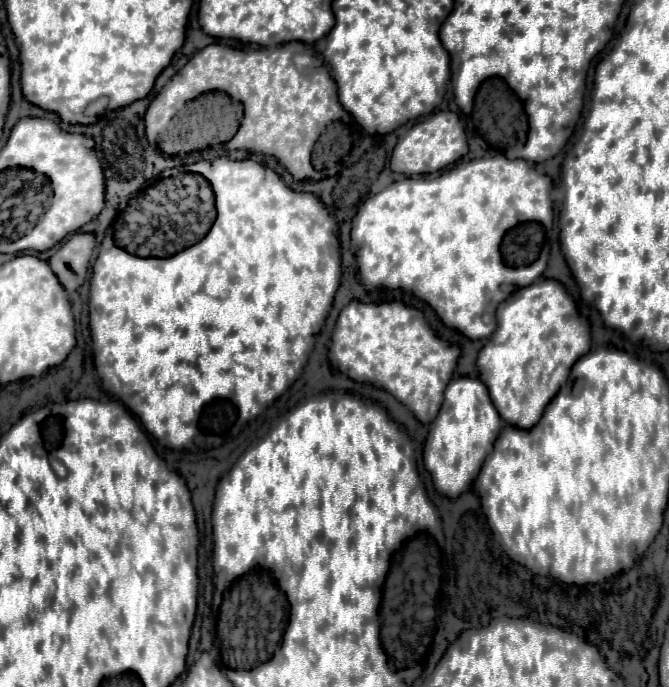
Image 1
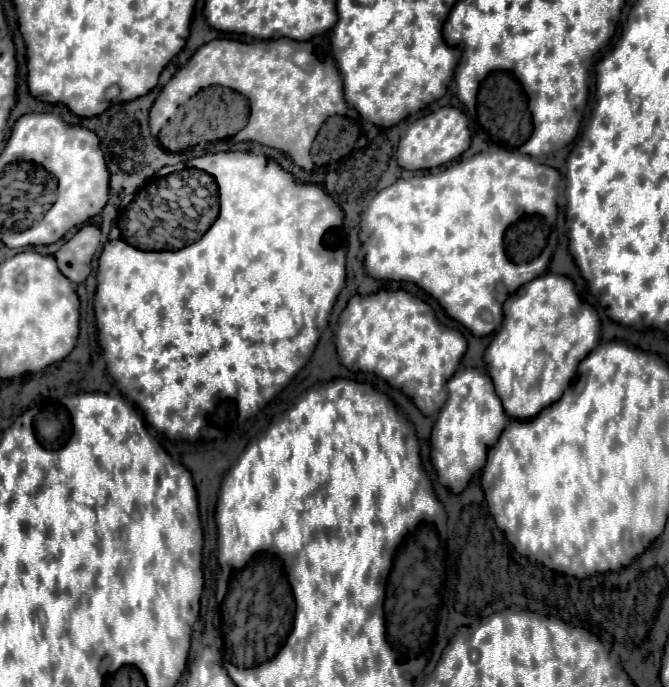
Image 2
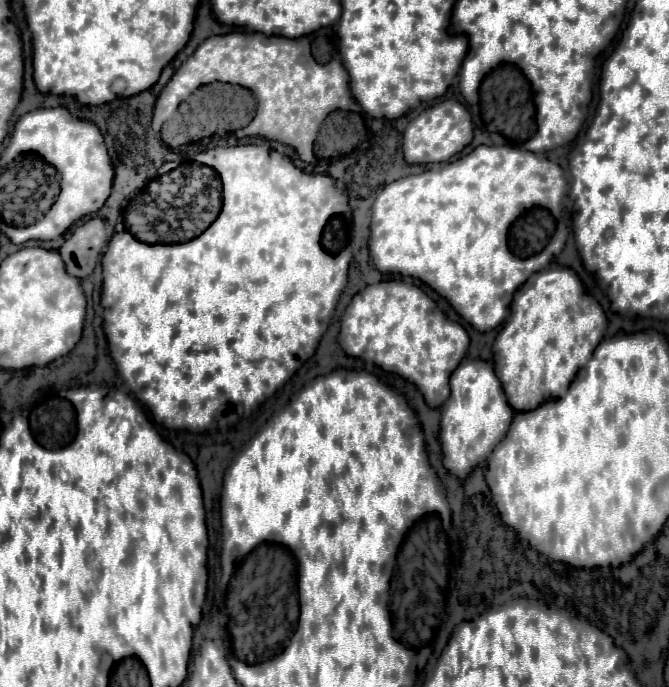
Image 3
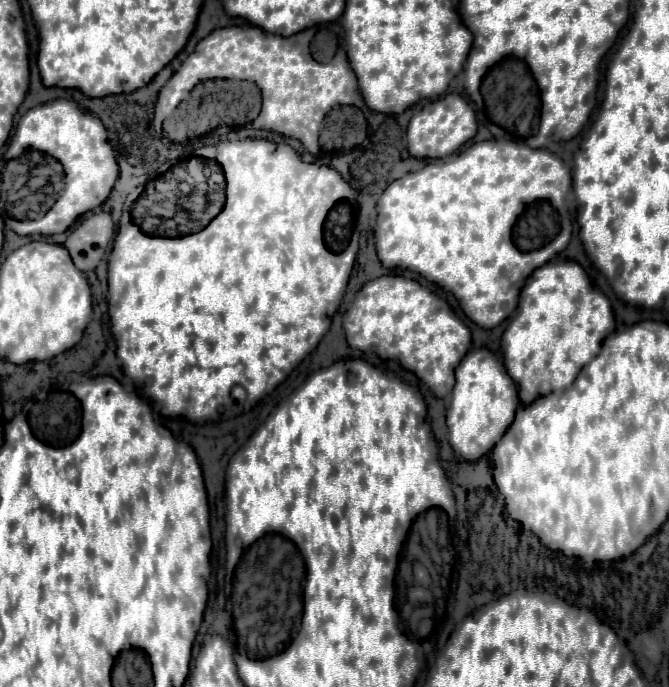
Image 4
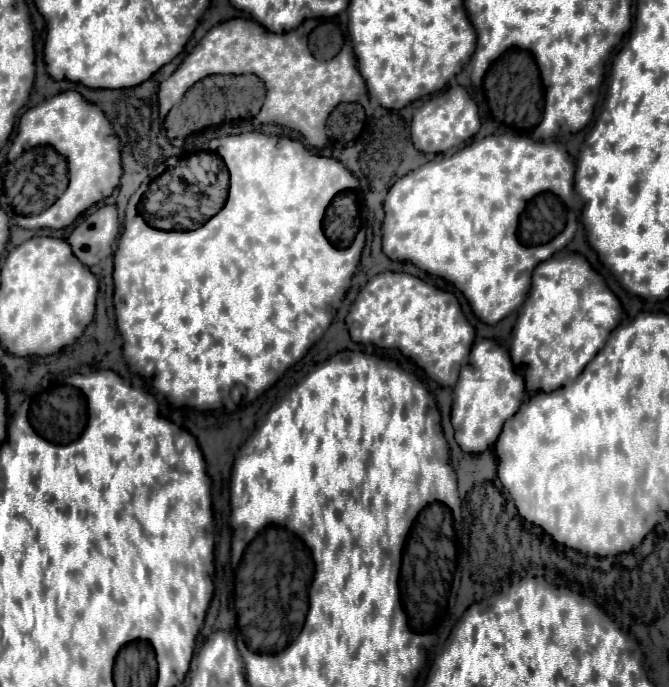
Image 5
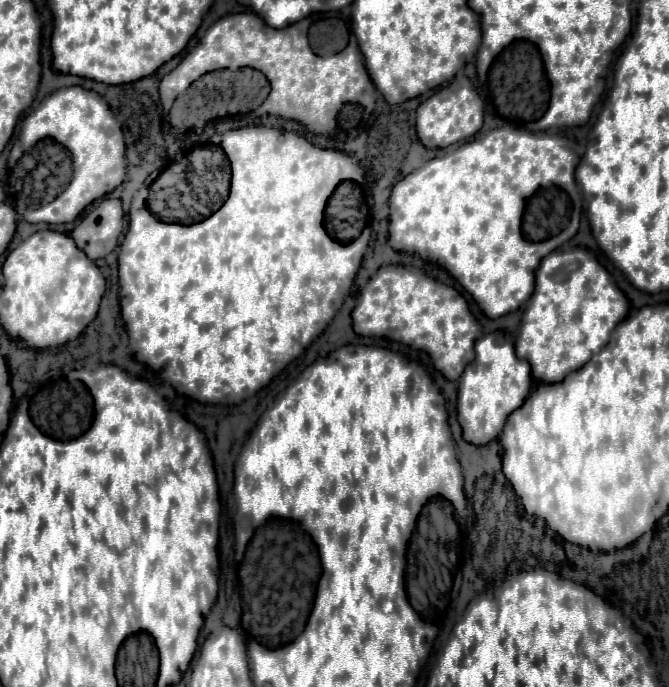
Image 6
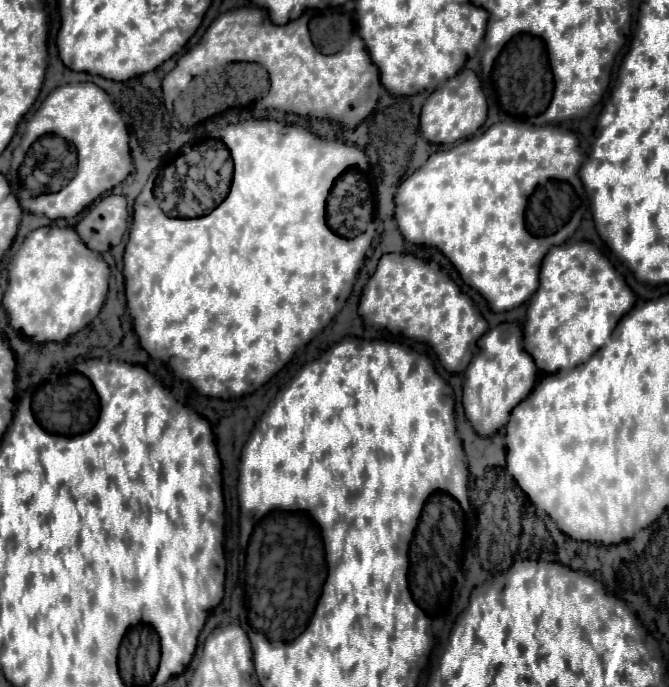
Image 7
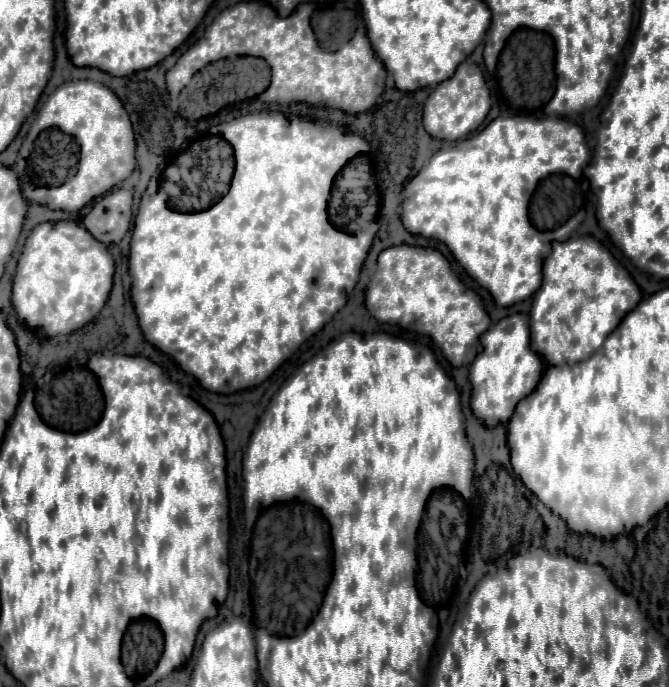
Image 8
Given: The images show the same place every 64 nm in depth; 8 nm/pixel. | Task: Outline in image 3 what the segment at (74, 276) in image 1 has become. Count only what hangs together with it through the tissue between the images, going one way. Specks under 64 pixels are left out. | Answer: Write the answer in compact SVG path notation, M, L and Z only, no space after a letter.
M96 216L80 224L60 248L66 270L76 278L92 274L96 262L100 260L100 254L106 248L106 242L108 234L104 218Z

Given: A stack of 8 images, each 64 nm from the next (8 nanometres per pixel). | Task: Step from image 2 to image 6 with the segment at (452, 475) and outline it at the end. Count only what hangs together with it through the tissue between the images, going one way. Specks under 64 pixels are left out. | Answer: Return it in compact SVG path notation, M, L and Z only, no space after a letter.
M496 330L480 338L476 342L476 358L468 364L458 384L458 420L464 428L464 438L480 446L494 440L506 418L520 408L524 398L530 394L532 386L532 368L528 360L516 356L514 342L506 332Z

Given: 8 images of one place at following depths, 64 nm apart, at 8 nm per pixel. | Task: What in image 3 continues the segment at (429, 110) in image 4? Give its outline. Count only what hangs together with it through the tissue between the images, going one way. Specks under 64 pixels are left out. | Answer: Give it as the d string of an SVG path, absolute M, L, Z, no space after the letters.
M442 100L426 110L422 110L404 132L404 158L410 164L430 164L430 162L446 162L454 154L458 154L464 146L470 144L474 136L472 116L468 108L458 100Z

